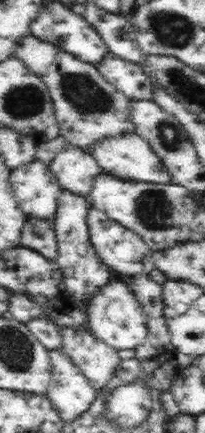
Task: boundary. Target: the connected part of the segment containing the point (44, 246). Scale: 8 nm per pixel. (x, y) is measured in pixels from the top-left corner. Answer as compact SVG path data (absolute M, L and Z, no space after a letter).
M29 216L21 234L21 246L35 249L47 258L56 259L58 242L53 222Z

